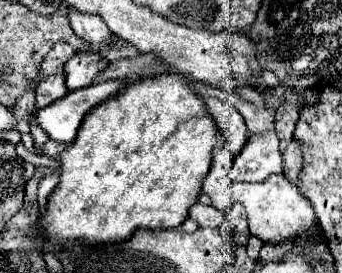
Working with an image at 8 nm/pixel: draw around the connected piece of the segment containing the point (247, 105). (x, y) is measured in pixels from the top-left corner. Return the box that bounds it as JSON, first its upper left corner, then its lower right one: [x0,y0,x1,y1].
[219,88,283,182]

